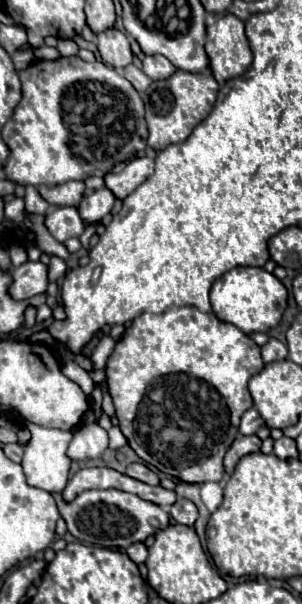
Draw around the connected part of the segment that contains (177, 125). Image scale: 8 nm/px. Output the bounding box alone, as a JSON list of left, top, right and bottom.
[140,70,218,150]

